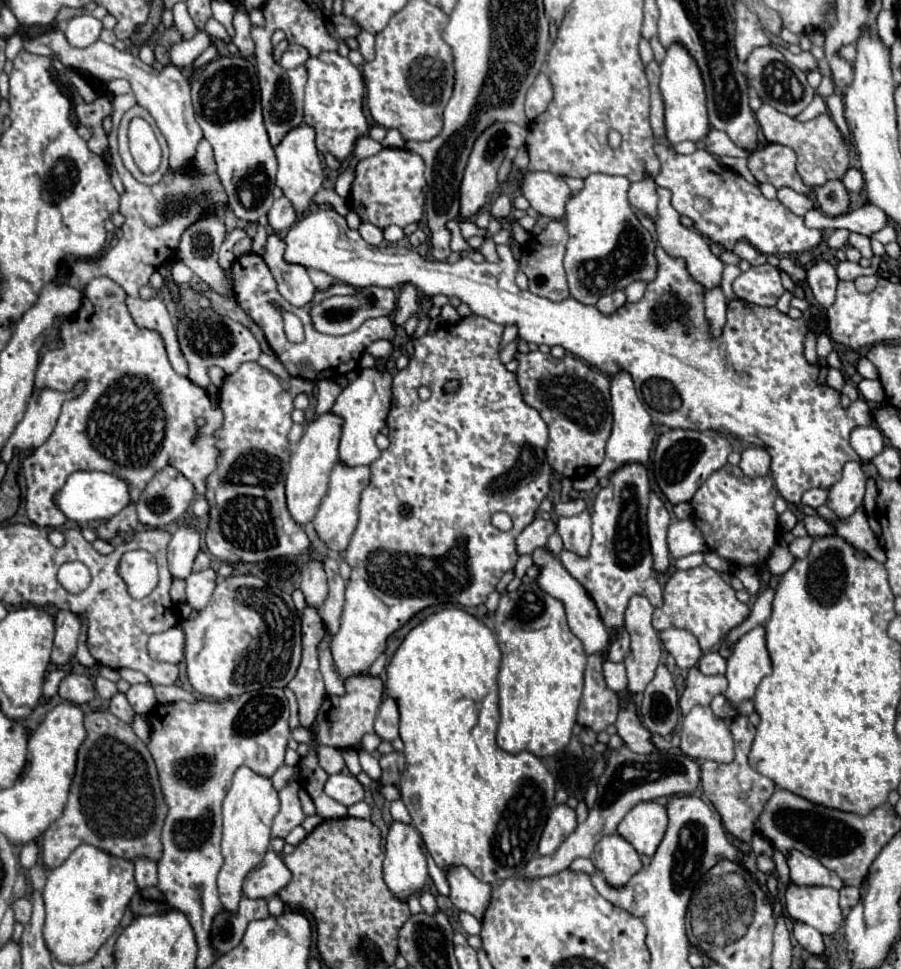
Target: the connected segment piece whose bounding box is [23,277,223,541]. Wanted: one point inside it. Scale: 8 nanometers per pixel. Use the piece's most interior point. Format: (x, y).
(135, 416)

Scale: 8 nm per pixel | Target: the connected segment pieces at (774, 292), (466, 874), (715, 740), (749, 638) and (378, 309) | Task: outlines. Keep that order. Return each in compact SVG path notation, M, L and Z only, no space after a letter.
M769 263L761 267L751 267L749 271L741 273L733 281L733 291L739 299L763 307L773 307L777 299L785 293L779 271Z
M451 867L445 871L449 881L449 899L459 911L467 911L477 919L483 917L487 905L491 903L491 885L479 881L467 867Z
M693 707L683 719L681 727L681 751L695 759L711 759L717 763L731 763L735 757L733 737L729 725L719 719L711 707Z
M759 625L743 635L733 647L727 661L727 681L729 687L723 693L731 707L753 699L755 689L763 677L771 673L771 659L765 647L765 629Z
M365 287L359 289L353 297L329 297L319 305L311 307L311 317L313 325L321 333L329 335L345 335L355 331L363 321L381 317L381 315L391 315L395 309L395 293L393 289L381 289L381 287Z

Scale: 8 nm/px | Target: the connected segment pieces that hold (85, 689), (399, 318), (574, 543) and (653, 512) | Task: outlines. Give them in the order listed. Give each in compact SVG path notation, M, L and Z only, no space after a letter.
M87 673L67 675L59 685L59 697L65 701L71 701L75 705L89 703L95 697L95 687L93 687L91 677Z
M401 285L393 321L397 327L403 327L413 315L417 315L417 289L413 285Z
M583 511L573 517L561 517L557 521L557 531L559 531L567 551L573 551L581 557L585 557L589 553L589 545L591 545L591 515L589 515L589 511Z
M649 493L649 509L647 509L647 525L649 525L649 541L655 561L655 571L667 571L669 567L669 549L667 549L667 527L671 515L665 509L663 501L657 493Z

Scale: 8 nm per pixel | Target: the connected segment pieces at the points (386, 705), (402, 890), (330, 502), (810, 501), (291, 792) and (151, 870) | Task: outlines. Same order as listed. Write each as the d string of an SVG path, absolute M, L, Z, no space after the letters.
M385 697L385 701L381 703L375 721L375 733L377 737L381 737L381 741L395 741L395 737L399 737L399 711L395 699Z
M395 821L389 829L387 835L387 843L384 845L385 861L383 861L383 879L387 883L387 887L391 889L391 893L399 899L399 901L407 901L409 895L419 895L429 879L427 873L427 861L425 855L421 851L421 835L417 833L417 829L413 825L405 825Z
M337 463L335 469L331 471L331 481L329 481L329 493L323 499L315 519L313 527L319 535L319 539L337 553L343 553L349 545L349 539L357 527L357 517L359 517L359 497L361 491L369 485L369 467L347 467L343 463Z
M809 489L809 491L805 491L805 495L801 499L801 503L809 505L809 507L821 507L821 505L825 505L825 501L827 501L827 489Z
M291 781L287 787L283 787L279 791L279 801L281 801L281 809L277 813L277 817L273 819L273 827L271 827L271 833L273 837L287 837L291 829L295 829L297 825L303 823L305 819L305 813L301 809L301 803L299 803L299 797L297 797L297 791L301 787Z
M149 859L135 861L135 881L139 889L149 889L157 885L157 863Z

